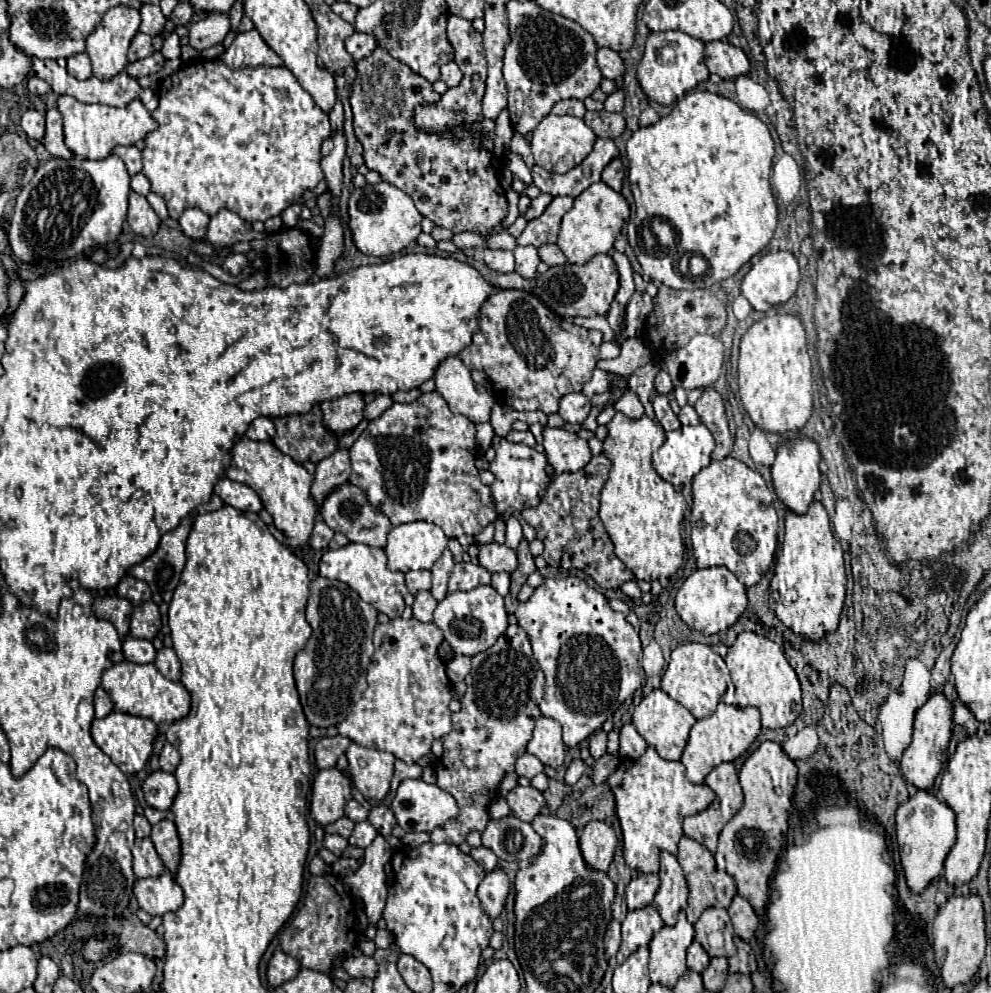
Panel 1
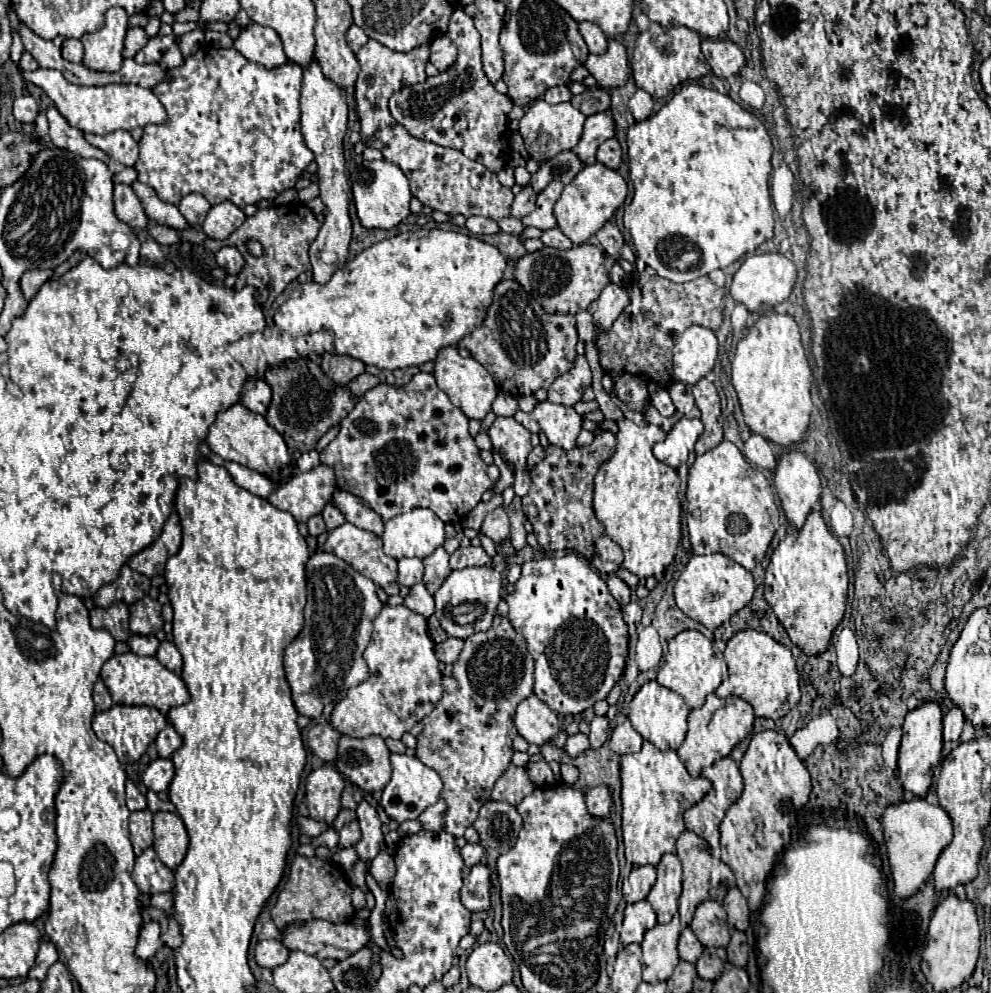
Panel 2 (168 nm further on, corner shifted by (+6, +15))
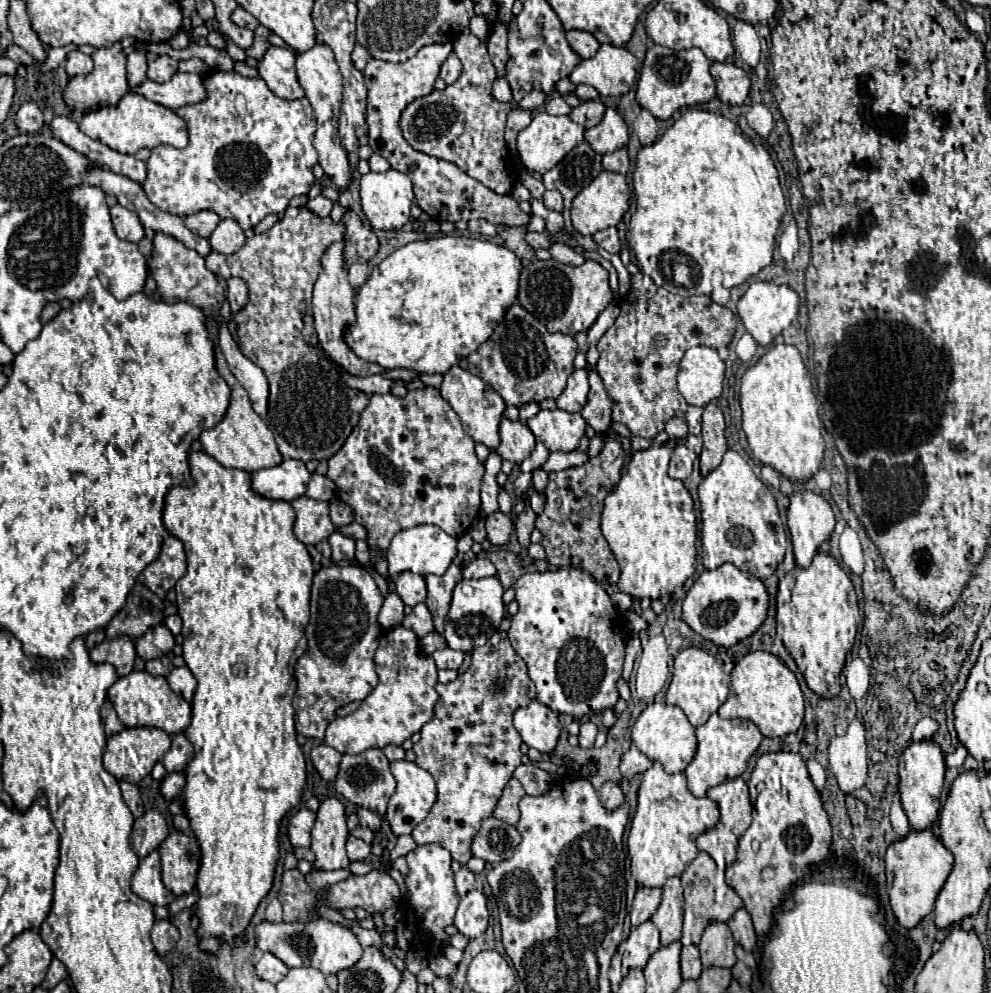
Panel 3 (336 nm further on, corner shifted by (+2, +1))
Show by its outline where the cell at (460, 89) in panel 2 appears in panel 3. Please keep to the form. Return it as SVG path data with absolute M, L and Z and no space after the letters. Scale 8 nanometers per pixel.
M469 34L459 36L453 42L453 48L463 64L461 78L445 90L433 90L431 94L411 102L401 114L403 136L415 150L459 166L465 174L497 194L509 194L515 182L515 172L511 170L503 130L511 104L497 102L491 94L497 72L487 54L485 42Z

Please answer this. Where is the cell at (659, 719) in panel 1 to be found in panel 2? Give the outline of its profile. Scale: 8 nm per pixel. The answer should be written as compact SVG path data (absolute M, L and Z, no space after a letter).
M657 680L645 682L629 704L629 720L633 728L659 750L677 750L681 746L687 734L687 714L689 706L685 704L685 700L677 692L661 686Z

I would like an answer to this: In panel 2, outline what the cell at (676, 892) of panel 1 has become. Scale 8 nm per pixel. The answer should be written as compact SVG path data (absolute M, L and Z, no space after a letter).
M665 854L657 864L657 880L647 896L647 902L657 912L657 922L669 922L677 912L681 894L681 862L677 854Z

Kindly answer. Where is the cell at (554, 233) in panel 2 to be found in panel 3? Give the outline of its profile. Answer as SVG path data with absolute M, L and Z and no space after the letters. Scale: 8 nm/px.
M555 242L551 248L549 248L551 256L563 264L571 264L571 266L581 266L585 262L583 256L579 256L575 250L571 250L567 244L561 244L561 242Z

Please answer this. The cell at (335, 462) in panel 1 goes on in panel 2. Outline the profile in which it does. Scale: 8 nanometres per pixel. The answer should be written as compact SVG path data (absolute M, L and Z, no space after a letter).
M319 464L309 472L295 474L287 484L279 486L267 496L267 500L283 512L293 514L297 522L307 522L313 514L319 514L331 500L335 490L335 472L327 464Z

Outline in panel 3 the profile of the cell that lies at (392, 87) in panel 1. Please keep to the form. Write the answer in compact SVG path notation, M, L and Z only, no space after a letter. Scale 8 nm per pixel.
M431 44L423 46L413 58L401 64L383 62L371 58L367 62L367 68L363 70L365 86L367 86L367 126L369 126L369 146L373 152L387 158L391 168L409 174L413 182L415 200L421 206L425 214L429 214L437 222L457 222L457 220L473 220L473 218L485 218L491 224L505 224L505 226L523 226L531 220L529 214L525 214L517 200L513 200L509 194L501 196L489 188L485 188L475 178L467 176L463 170L459 170L455 164L433 158L429 154L423 154L407 144L407 140L401 134L399 118L407 104L411 104L419 96L427 96L433 92L433 84L439 76L439 68L445 62L445 58L453 52L453 44Z

